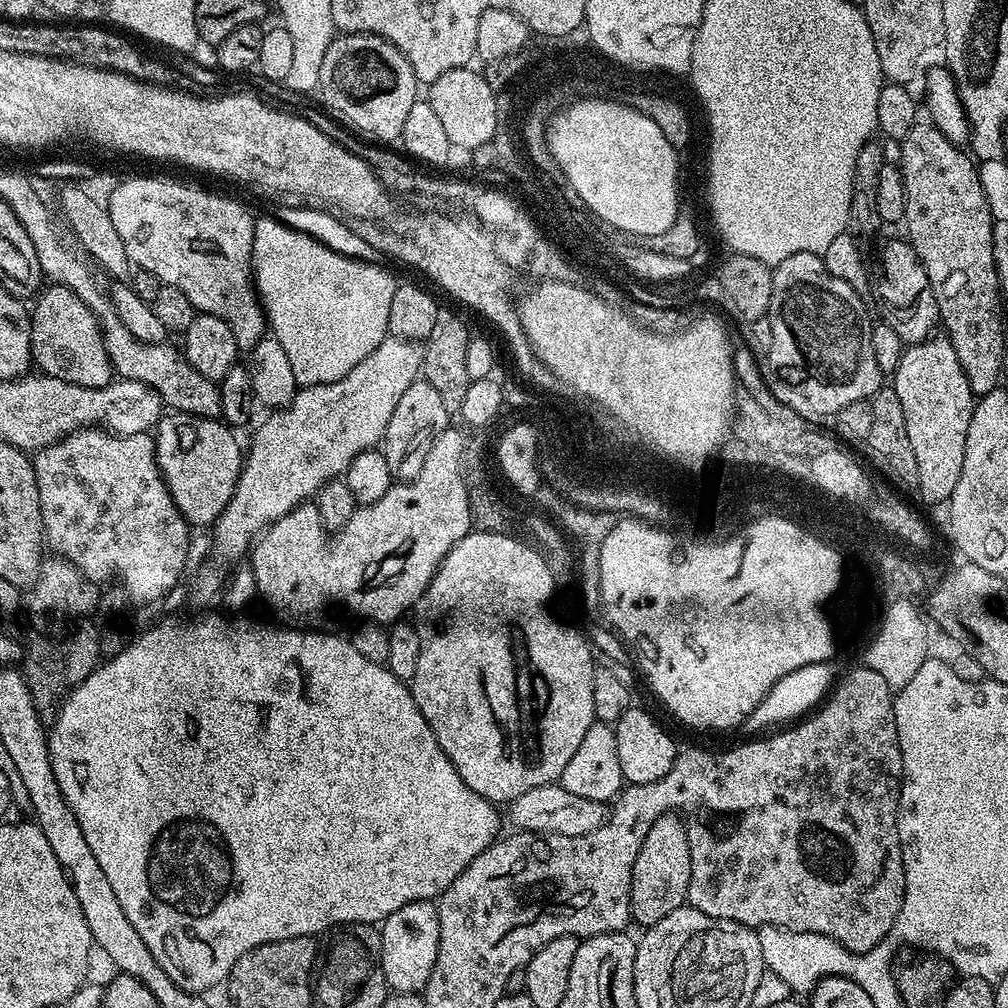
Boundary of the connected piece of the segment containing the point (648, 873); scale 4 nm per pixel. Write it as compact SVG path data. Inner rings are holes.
M676 814L659 816L646 834L642 846L638 850L638 858L634 862L632 871L632 885L630 886L631 919L641 924L641 929L647 930L653 924L662 922L666 914L674 914L674 910L685 907L688 900L688 887L692 884L692 841L688 838L688 831L683 819Z

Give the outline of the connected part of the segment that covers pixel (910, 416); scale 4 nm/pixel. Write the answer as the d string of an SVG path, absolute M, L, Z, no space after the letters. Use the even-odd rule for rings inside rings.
M944 334L933 335L921 344L907 345L896 367L894 379L898 402L902 402L902 414L906 418L906 435L910 438L910 450L914 450L914 462L918 462L916 492L928 504L943 505L951 500L954 486L958 486L958 474L962 474L962 458L966 458L966 434L970 430L974 407L970 382L966 382L966 374L958 362L958 354L954 354L954 346Z

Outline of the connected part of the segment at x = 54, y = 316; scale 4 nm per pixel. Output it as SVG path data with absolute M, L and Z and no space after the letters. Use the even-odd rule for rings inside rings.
M61 284L46 288L35 297L36 309L33 307L30 312L35 367L40 367L37 369L45 376L53 376L74 386L101 388L111 384L114 379L112 361L104 349L104 338L95 314L86 306L86 302L82 302L82 298L78 298L78 294L74 294L74 290Z

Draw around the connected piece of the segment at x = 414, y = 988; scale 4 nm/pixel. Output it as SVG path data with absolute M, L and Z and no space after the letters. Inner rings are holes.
M415 900L390 914L379 925L380 974L392 992L419 993L428 985L434 962L438 958L440 923L436 904L430 900Z

